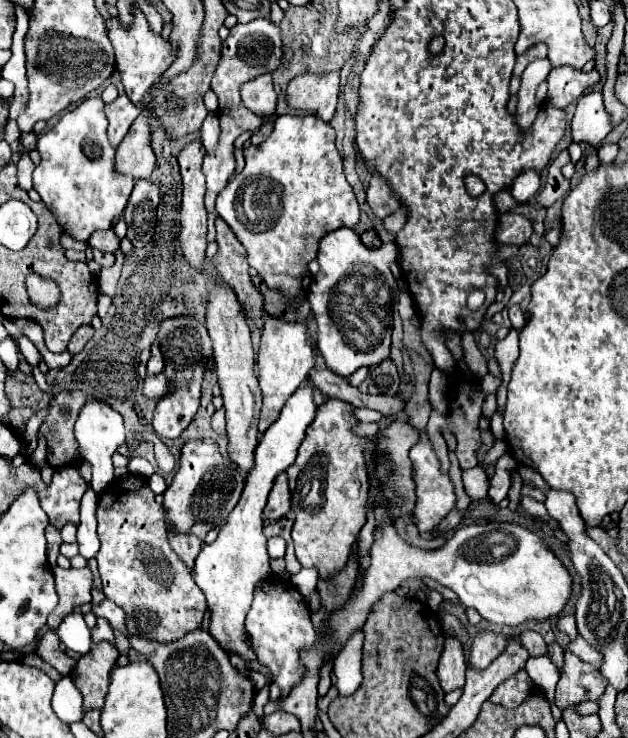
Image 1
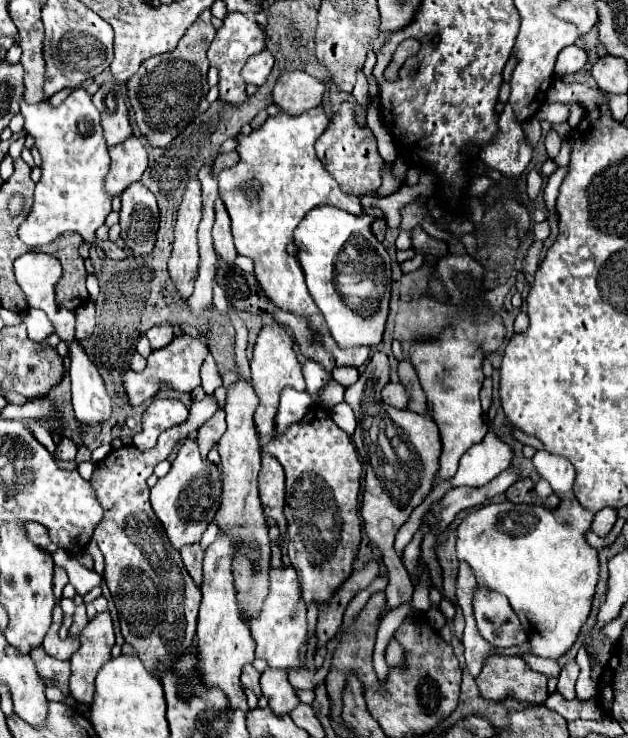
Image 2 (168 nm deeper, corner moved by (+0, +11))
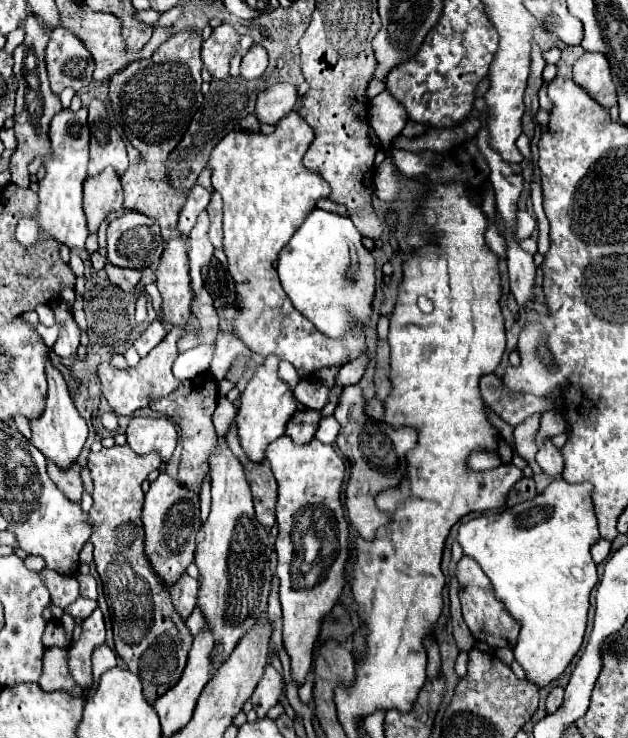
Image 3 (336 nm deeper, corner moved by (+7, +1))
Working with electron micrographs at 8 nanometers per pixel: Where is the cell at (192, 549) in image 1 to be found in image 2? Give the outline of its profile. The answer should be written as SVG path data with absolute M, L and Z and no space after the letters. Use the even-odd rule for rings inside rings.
M192 544L192 546L184 548L180 552L180 556L182 556L182 562L184 562L188 574L192 576L194 584L200 586L202 584L202 558L204 558L204 550L200 548L200 544Z

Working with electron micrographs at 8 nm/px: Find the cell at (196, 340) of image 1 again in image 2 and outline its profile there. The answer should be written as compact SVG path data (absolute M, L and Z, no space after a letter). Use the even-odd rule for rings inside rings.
M162 400L162 402L154 402L146 408L146 412L142 414L142 430L138 434L134 434L132 442L136 448L140 450L148 450L156 444L156 438L172 428L182 424L188 418L188 408L178 402L178 400Z

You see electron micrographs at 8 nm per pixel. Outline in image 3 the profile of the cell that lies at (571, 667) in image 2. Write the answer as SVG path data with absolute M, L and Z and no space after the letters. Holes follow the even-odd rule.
M555 686L551 692L549 692L549 696L547 696L547 712L549 714L553 714L553 712L557 712L559 710L559 706L561 706L561 702L563 702L563 686Z

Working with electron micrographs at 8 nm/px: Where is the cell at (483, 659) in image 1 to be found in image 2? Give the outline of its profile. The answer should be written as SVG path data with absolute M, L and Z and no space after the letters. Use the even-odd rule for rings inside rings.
M478 584L474 588L474 618L478 632L492 646L520 646L526 642L526 632L520 626L516 612L508 604L508 598Z

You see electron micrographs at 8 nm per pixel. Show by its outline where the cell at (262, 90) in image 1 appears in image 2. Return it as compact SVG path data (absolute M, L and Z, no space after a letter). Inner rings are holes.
M262 50L262 52L254 54L254 56L250 56L248 64L244 66L242 76L244 76L244 80L248 84L262 86L266 82L266 78L268 78L270 70L272 70L272 64L274 64L274 58L272 58L270 50Z

